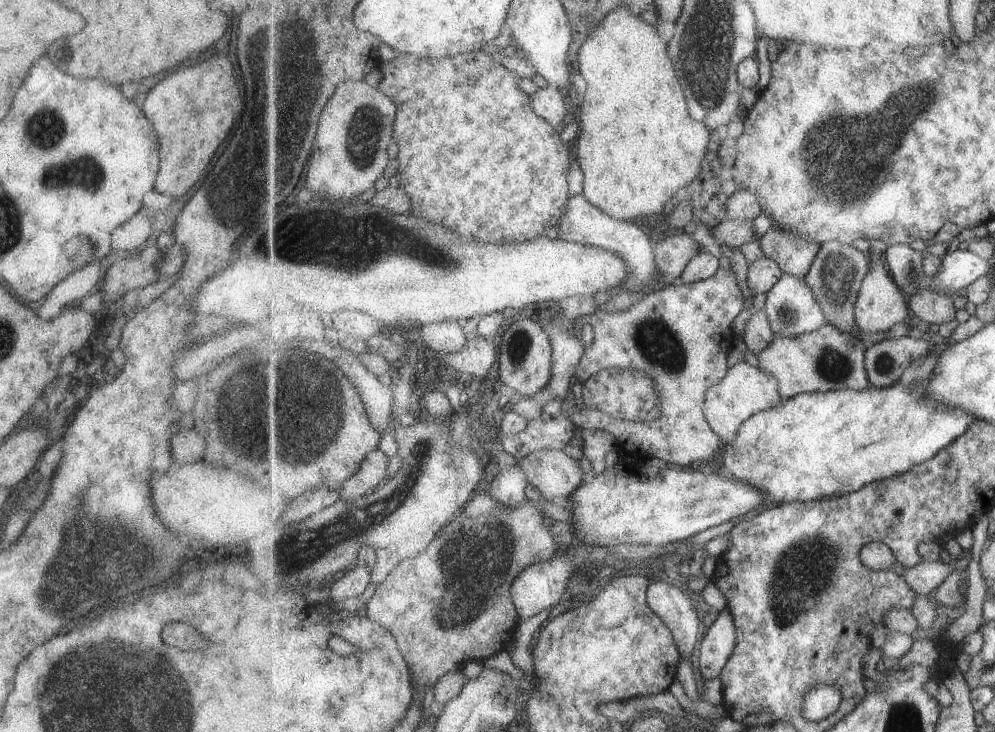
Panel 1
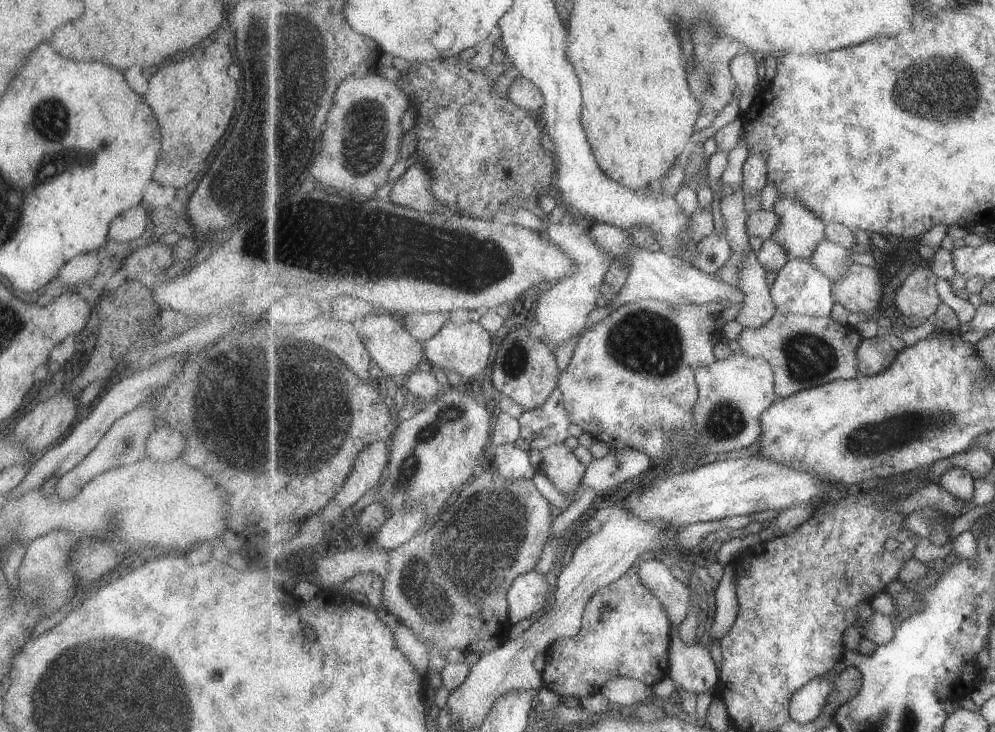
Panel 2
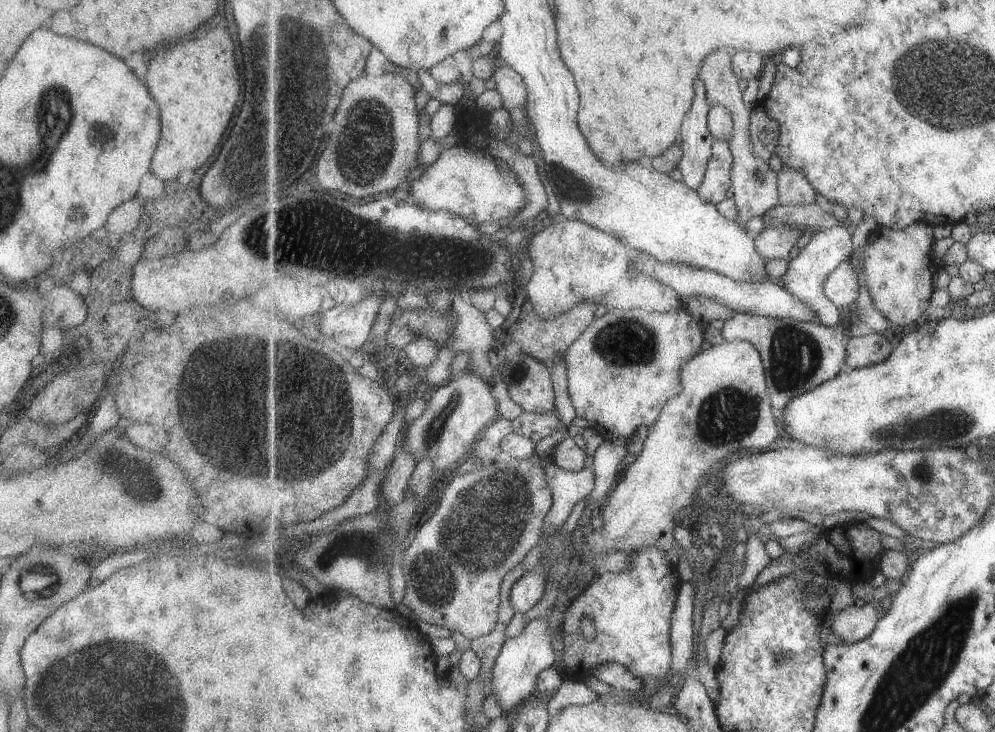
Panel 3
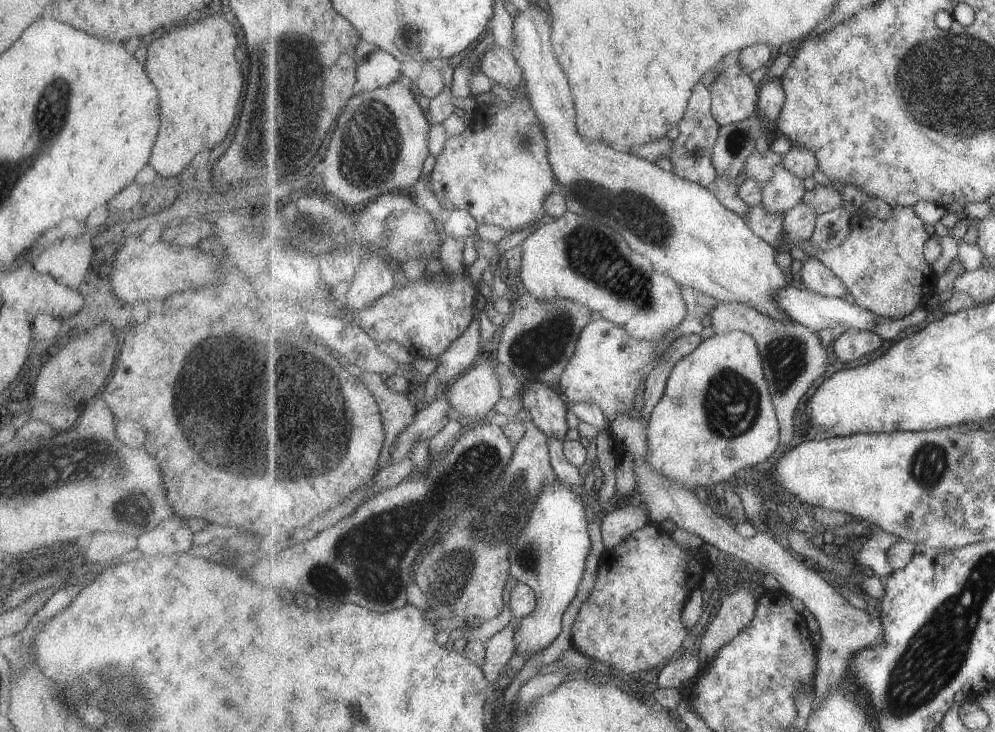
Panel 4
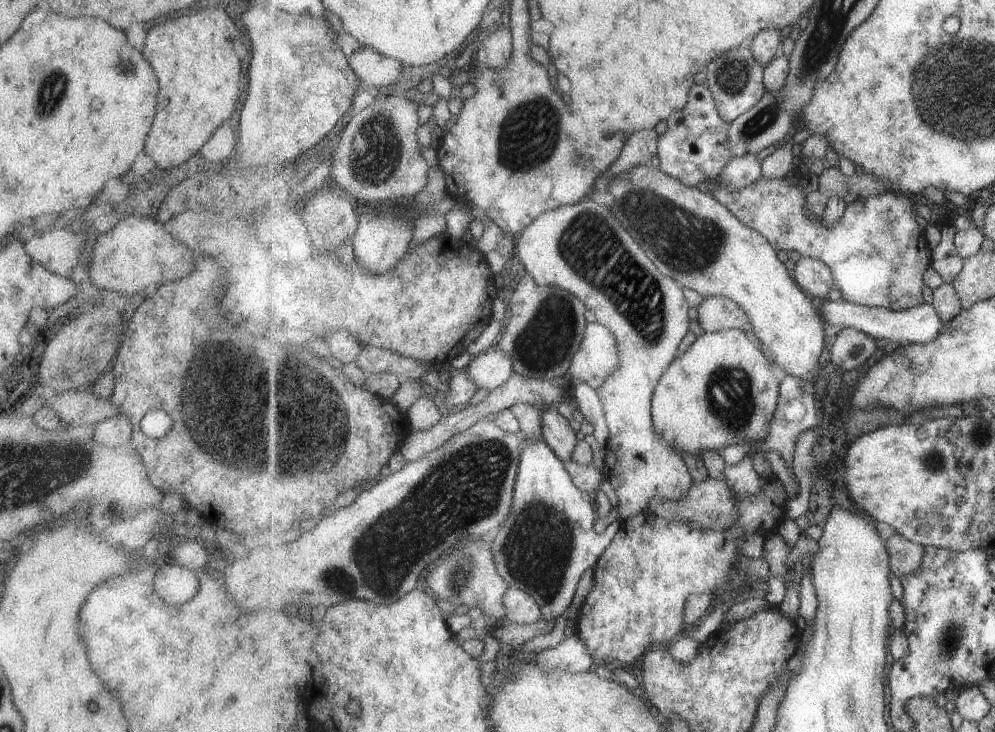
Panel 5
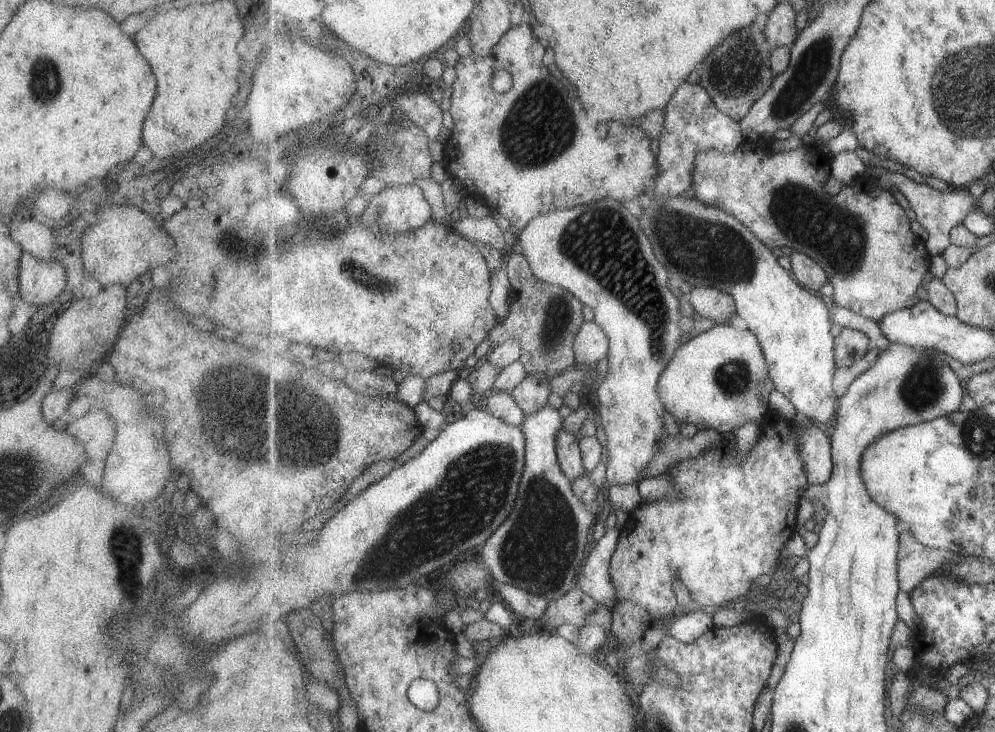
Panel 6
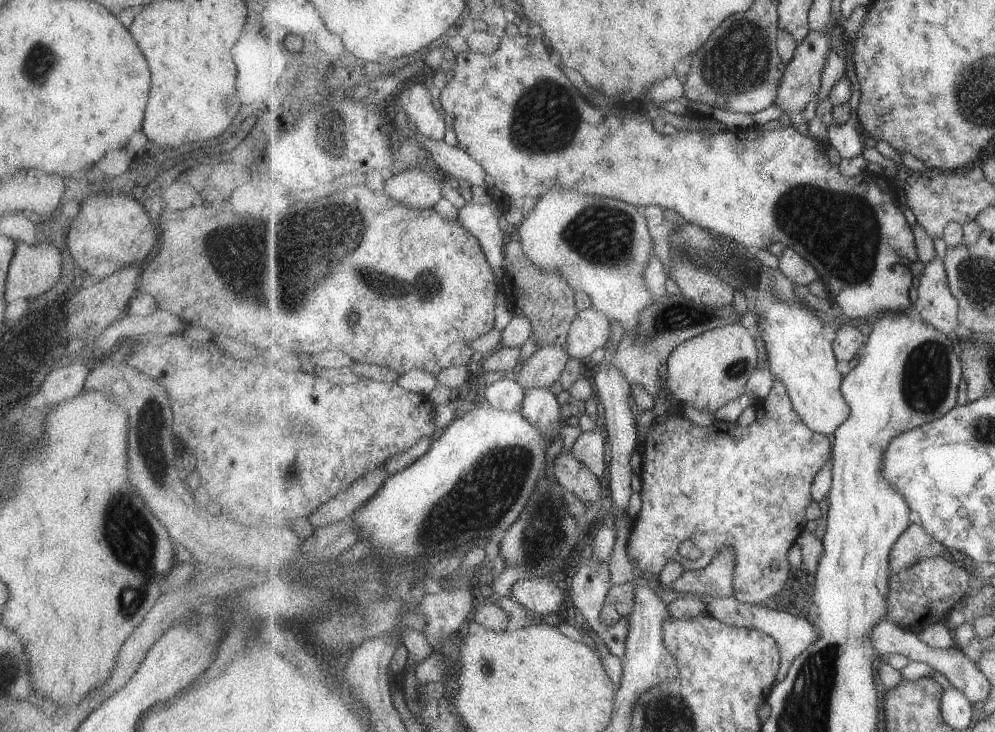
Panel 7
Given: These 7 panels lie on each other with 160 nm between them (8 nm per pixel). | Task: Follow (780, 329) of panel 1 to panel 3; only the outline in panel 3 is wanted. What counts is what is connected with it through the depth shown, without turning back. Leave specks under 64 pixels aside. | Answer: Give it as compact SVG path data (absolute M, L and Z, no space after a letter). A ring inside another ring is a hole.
M834 222L829 227L818 228L817 234L809 241L809 244L801 248L796 257L788 260L786 273L777 284L785 287L793 296L809 305L827 326L839 325L841 309L826 295L824 284L827 277L835 272L840 264L851 259L851 252L853 252L853 240L851 240L849 223Z

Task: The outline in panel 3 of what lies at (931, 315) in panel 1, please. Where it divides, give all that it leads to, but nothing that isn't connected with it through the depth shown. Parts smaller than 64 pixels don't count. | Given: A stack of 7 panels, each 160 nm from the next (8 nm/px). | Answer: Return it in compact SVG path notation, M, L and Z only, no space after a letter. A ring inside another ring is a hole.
M924 222L900 231L881 226L877 240L863 248L864 271L858 276L860 284L869 287L874 305L895 325L923 321L925 312L931 307L936 289L933 227Z

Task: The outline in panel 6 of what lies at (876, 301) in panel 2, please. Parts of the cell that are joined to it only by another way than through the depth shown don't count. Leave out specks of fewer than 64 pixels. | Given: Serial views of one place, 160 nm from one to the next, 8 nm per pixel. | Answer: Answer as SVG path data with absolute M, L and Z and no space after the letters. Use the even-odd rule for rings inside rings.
M794 251L789 257L791 260L790 268L794 278L806 289L819 292L825 286L825 282L829 282L830 277L826 269L807 253Z

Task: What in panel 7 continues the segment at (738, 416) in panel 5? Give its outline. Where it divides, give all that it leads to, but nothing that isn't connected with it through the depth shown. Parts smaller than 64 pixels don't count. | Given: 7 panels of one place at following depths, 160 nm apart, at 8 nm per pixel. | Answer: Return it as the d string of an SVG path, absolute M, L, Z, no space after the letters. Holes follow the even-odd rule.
M732 323L705 331L680 344L666 362L666 387L674 400L683 407L688 405L714 414L721 406L743 396L759 362L754 335L753 329Z

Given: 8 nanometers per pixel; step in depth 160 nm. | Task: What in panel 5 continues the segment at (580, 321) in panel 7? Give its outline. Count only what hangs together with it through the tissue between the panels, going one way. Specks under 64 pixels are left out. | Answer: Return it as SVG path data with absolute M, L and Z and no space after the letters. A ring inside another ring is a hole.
M599 322L588 323L582 348L573 357L570 369L573 386L587 383L599 390L620 367L616 336Z

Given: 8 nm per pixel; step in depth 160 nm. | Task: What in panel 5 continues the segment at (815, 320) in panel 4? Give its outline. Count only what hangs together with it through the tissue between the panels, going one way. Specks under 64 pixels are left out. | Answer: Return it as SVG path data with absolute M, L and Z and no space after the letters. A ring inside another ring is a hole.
M827 298L822 304L821 312L831 330L853 327L875 338L887 338L890 346L907 346L913 343L927 344L927 342L935 340L937 336L942 334L942 328L946 323L939 316L933 304L927 303L902 311L894 311L885 307L858 305L857 303L846 301L843 298L836 300Z

